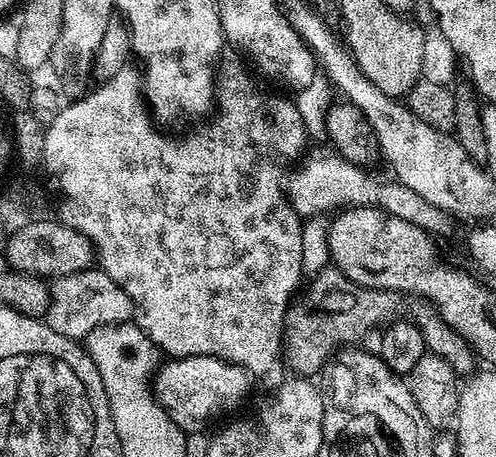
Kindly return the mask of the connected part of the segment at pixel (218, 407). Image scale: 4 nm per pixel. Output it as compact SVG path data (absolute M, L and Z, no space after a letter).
M178 357L168 359L155 370L154 383L159 389L176 389L173 393L160 393L158 400L167 409L172 422L185 434L207 430L212 417L219 413L232 413L248 397L252 389L253 374L232 361L220 357Z

